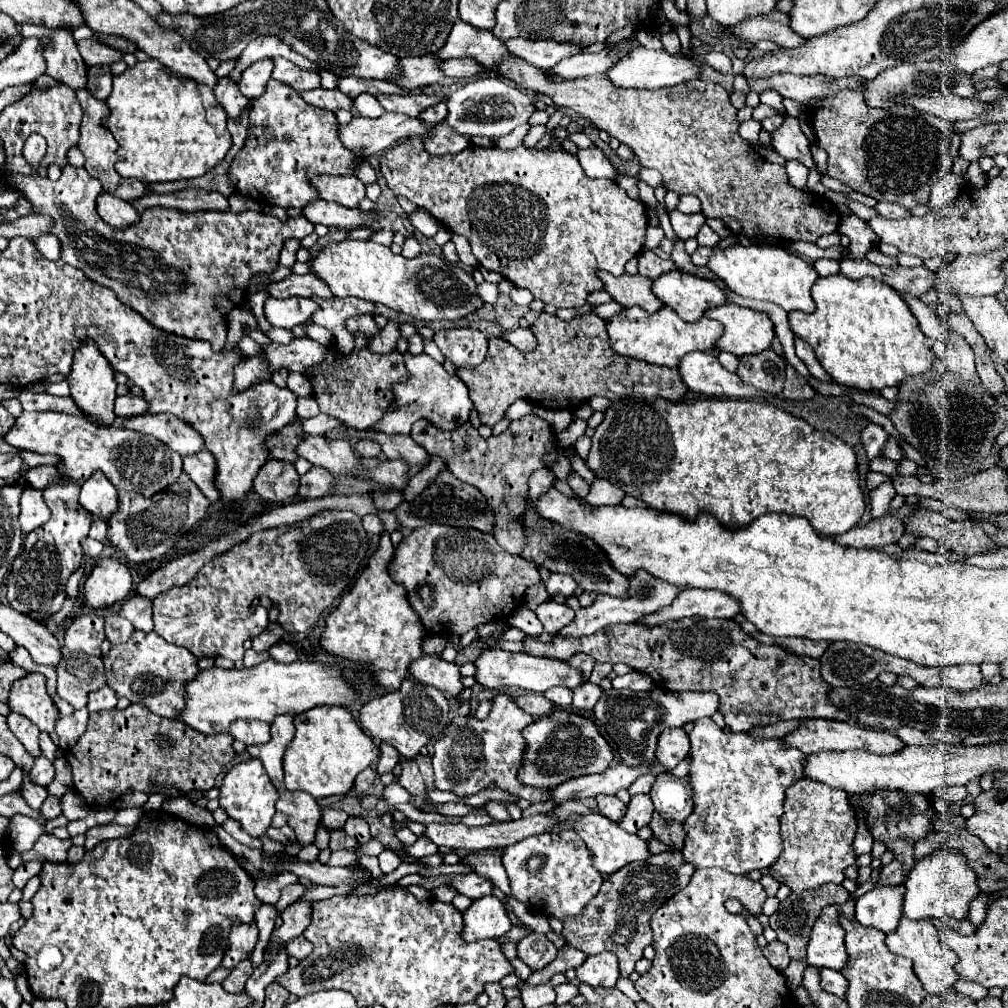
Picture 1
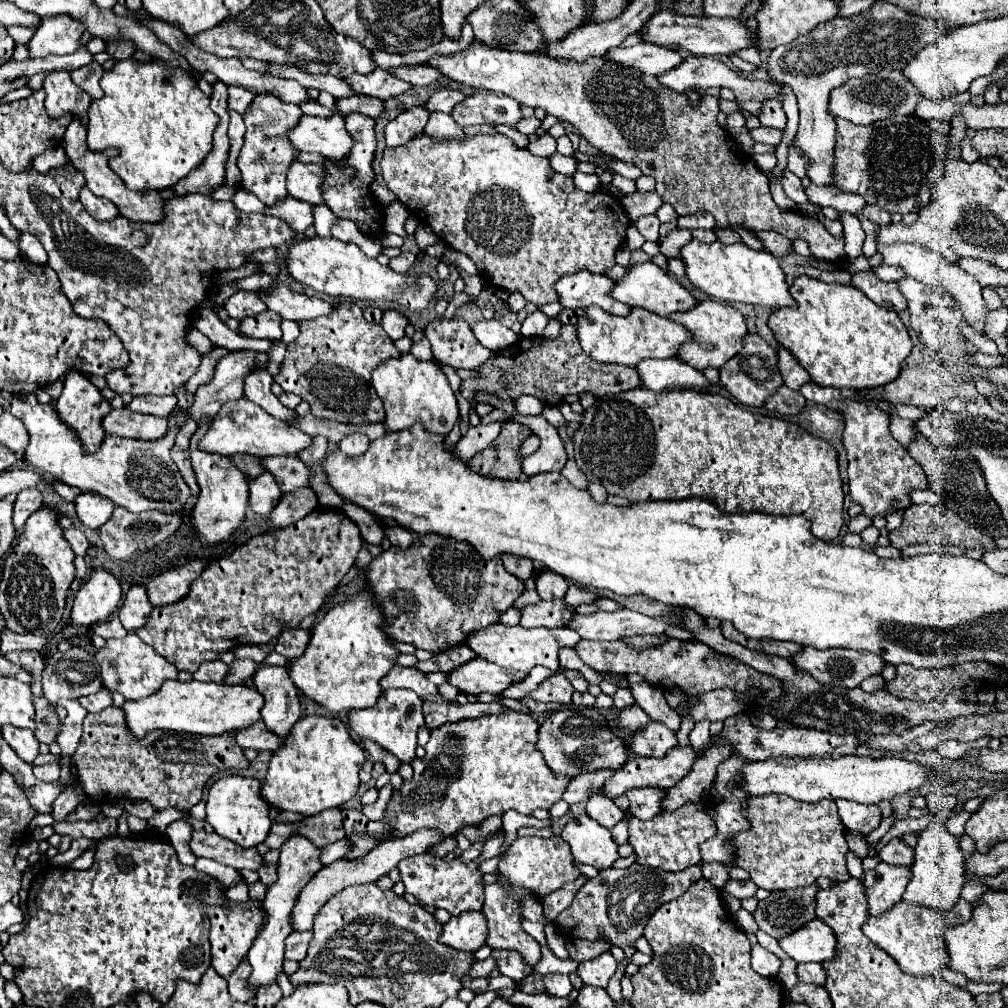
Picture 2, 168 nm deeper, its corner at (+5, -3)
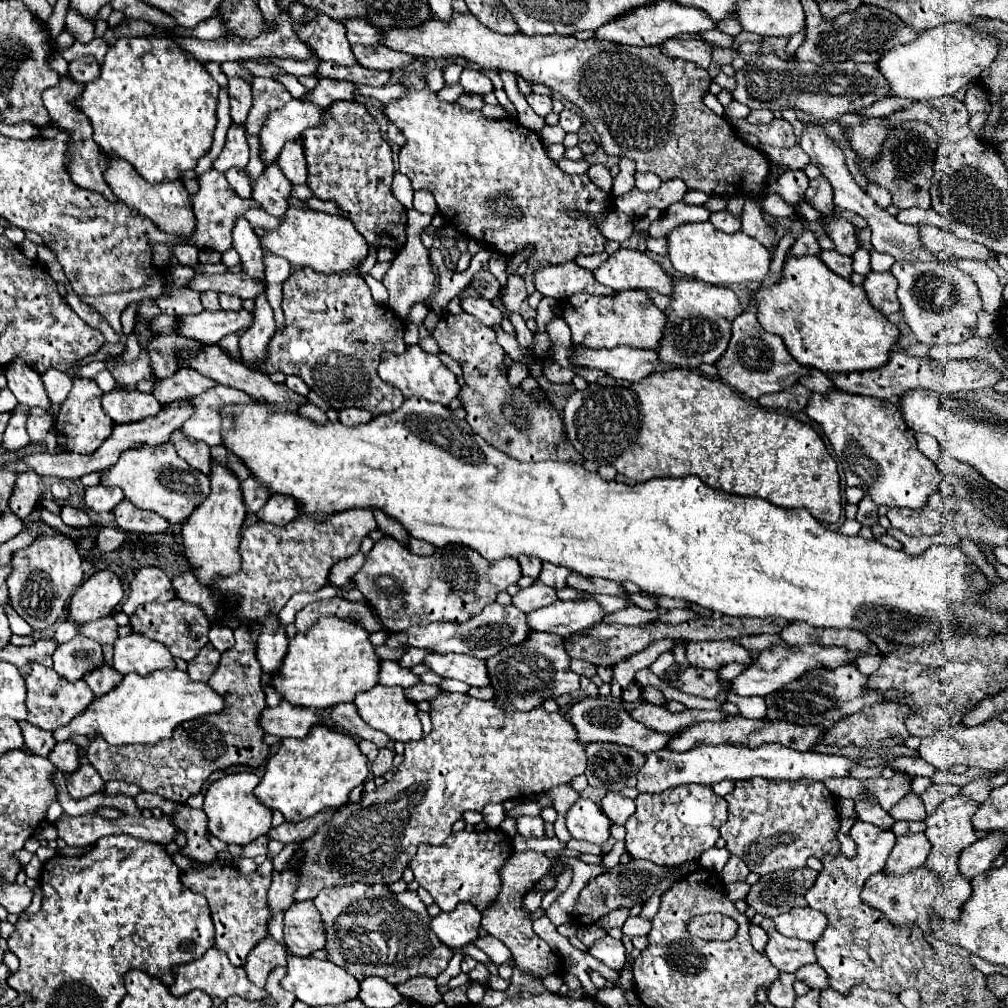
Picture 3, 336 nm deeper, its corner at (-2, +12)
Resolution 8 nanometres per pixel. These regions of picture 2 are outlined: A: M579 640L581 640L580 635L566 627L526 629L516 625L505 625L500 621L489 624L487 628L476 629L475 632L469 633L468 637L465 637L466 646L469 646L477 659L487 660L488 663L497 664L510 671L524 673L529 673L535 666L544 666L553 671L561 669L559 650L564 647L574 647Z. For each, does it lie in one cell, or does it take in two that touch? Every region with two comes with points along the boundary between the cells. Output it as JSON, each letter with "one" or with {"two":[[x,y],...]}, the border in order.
{"A":"one"}

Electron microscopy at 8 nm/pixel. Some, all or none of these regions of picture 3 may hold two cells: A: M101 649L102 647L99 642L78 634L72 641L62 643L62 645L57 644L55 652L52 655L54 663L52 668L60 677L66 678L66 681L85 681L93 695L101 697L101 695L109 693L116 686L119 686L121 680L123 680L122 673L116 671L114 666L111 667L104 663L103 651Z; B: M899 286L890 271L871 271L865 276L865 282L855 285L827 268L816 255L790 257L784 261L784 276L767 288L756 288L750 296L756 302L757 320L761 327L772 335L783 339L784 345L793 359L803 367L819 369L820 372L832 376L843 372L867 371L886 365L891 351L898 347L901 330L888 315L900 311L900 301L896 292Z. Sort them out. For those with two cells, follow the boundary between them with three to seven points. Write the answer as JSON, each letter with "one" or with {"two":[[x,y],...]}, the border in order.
{"A":{"two":[[104,663],[98,668],[90,670],[82,679]]},"B":{"two":[[862,284],[866,290],[867,298],[881,312],[887,315]]}}

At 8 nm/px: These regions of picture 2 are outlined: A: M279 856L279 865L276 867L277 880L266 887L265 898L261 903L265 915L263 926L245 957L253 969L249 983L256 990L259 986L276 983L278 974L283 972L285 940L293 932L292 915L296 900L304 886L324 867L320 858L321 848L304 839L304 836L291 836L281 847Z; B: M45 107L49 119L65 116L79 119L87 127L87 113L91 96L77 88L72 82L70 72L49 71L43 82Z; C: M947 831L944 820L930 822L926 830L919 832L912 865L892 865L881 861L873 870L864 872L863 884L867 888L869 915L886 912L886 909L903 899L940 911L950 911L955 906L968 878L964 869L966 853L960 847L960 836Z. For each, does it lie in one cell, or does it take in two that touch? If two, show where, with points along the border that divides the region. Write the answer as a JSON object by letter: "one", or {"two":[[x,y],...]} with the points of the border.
{"A":"one","B":"one","C":{"two":[[911,865],[911,877],[905,886],[902,894],[903,898]]}}

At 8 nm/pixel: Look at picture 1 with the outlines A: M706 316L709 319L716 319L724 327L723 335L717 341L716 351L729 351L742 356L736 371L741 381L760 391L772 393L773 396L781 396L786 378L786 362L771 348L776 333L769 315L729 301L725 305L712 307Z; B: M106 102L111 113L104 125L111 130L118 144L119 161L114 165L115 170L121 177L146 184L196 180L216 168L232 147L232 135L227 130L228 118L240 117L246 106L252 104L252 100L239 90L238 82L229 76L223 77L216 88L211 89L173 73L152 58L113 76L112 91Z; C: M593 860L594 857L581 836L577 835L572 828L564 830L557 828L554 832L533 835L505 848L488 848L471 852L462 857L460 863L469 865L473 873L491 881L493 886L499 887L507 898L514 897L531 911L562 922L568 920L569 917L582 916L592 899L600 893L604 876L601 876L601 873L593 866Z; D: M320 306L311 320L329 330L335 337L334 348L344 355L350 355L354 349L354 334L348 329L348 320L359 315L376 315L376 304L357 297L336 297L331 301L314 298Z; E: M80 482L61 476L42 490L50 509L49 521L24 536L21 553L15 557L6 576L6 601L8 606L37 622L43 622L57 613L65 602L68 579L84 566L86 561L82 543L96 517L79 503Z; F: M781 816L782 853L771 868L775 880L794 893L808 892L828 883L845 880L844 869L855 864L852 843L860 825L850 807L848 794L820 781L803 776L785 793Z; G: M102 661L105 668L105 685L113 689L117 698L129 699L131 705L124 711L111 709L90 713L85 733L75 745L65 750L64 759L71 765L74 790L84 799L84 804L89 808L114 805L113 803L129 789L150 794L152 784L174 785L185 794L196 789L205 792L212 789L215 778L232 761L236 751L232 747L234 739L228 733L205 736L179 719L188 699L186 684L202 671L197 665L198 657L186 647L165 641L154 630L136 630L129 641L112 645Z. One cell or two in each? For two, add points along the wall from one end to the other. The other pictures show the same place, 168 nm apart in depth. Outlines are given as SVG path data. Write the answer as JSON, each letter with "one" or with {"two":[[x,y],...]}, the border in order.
{"A":{"two":[[771,349],[766,348],[755,354],[742,356]]},"B":{"two":[[214,89],[214,96],[224,108],[228,117]]},"C":{"two":[[503,848],[501,861],[508,878],[511,896]]},"D":"one","E":"one","F":"one","G":{"two":[[131,704],[142,704],[154,714],[164,718],[178,719]]}}

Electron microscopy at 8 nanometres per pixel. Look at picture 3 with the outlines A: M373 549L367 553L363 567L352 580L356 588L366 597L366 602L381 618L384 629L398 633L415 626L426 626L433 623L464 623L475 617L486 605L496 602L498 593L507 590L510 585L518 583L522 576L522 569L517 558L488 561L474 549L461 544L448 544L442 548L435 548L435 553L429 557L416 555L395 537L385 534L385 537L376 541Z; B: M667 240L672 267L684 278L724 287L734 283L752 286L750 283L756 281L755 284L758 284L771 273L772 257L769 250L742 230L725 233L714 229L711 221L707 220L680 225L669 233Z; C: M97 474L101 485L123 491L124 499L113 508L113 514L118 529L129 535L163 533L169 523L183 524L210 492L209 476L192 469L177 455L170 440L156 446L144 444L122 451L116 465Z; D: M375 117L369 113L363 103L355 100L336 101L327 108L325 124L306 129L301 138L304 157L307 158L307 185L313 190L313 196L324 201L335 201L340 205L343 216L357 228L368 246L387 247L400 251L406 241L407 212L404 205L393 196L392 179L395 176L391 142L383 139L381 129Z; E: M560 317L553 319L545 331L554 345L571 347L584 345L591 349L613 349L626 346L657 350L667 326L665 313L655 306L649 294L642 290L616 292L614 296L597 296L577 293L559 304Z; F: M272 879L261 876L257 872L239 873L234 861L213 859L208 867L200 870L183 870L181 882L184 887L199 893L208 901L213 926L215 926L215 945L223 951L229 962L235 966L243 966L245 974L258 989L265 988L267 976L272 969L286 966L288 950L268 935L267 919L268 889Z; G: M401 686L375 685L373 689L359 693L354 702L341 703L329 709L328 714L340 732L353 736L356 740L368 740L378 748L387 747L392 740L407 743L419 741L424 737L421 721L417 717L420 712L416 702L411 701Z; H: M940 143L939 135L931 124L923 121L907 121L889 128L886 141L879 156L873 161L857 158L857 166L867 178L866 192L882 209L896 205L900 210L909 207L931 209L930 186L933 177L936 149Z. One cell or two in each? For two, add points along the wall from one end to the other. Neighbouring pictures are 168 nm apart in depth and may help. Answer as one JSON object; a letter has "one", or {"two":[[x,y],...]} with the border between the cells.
{"A":"one","B":"one","C":{"two":[[124,498],[139,508],[158,513],[168,523]]},"D":"one","E":{"two":[[560,317],[568,326],[572,343]]},"F":{"two":[[267,935],[249,951],[243,965]]},"G":{"two":[[354,702],[358,714],[368,724],[375,729],[382,730],[392,739]]},"H":{"two":[[868,183],[874,182],[882,186],[891,195],[892,203]]}}

